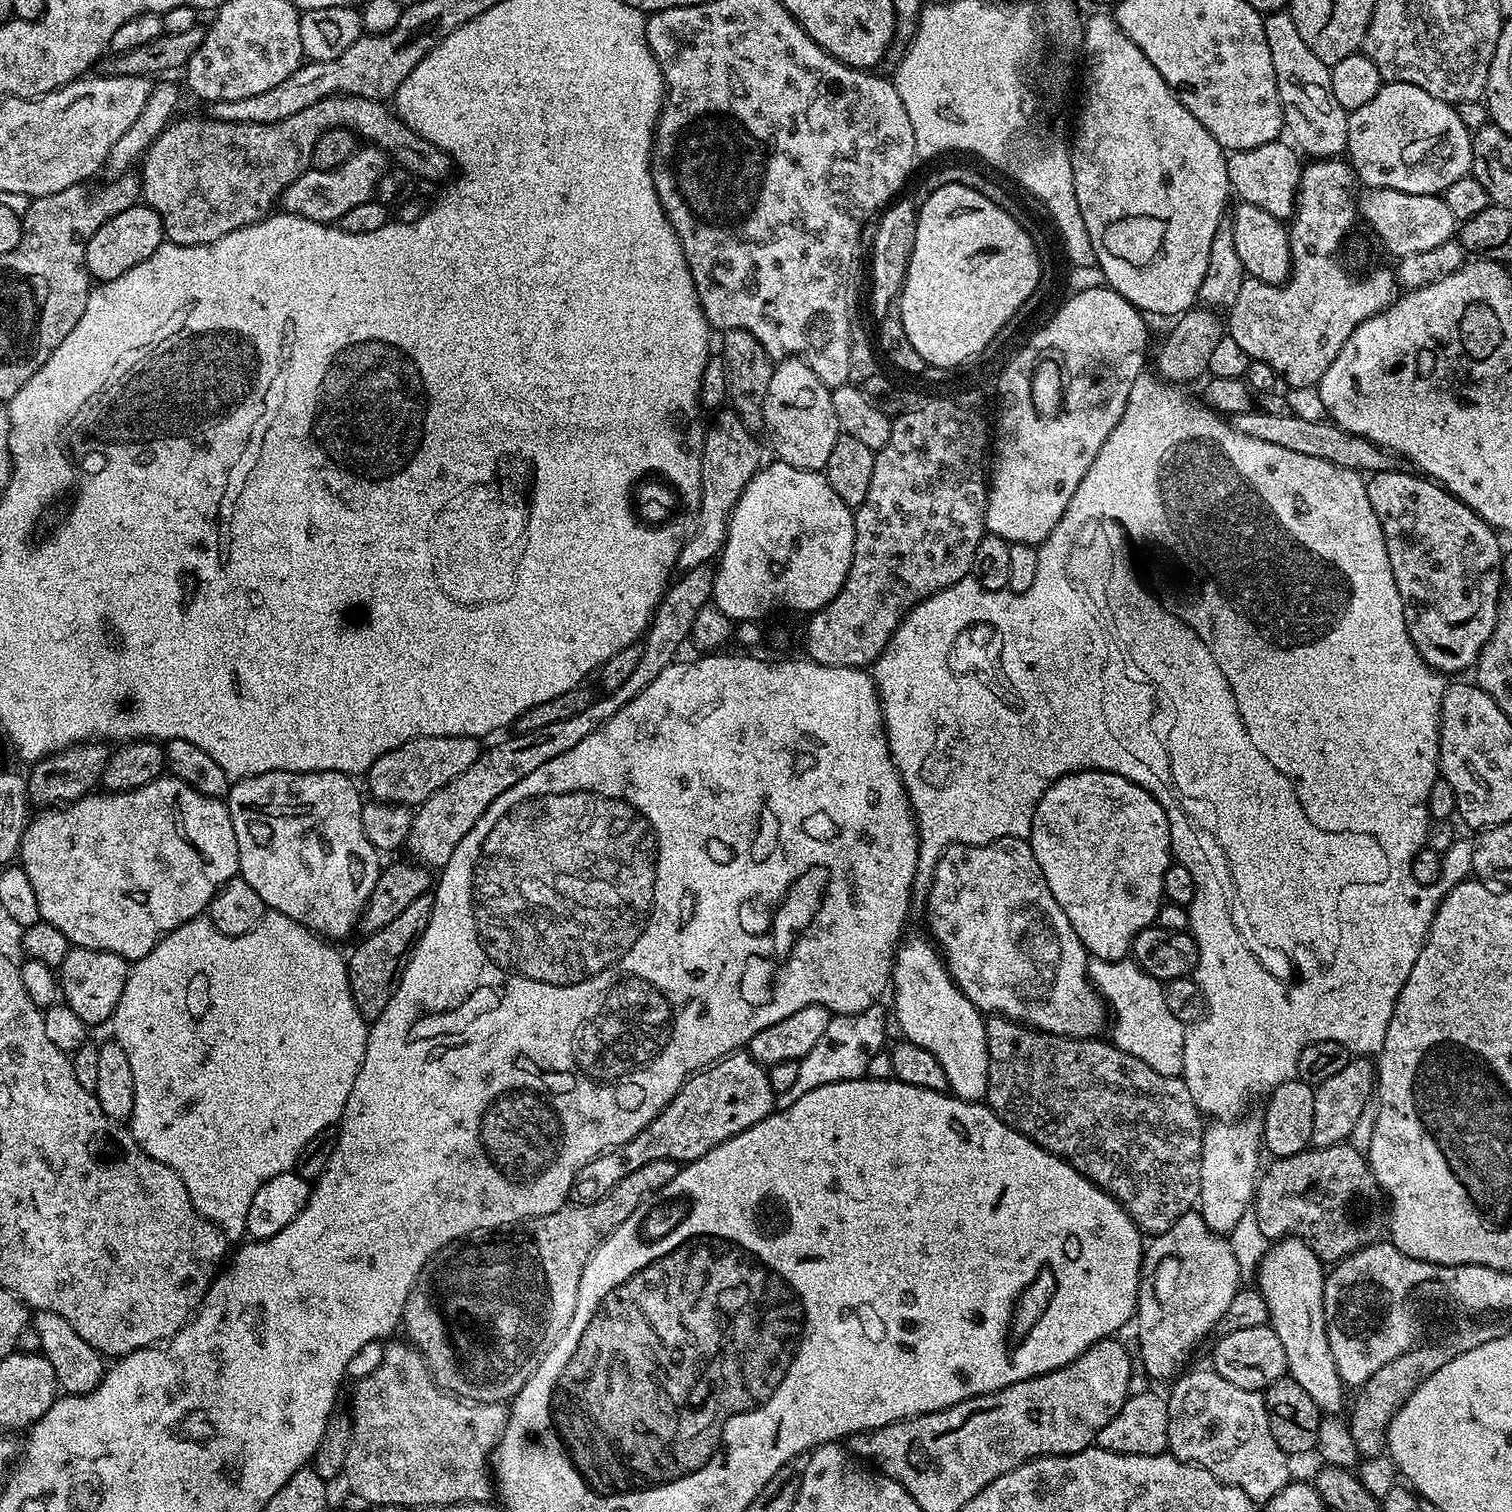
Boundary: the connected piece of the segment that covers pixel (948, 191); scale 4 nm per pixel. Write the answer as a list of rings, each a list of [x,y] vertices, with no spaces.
[[[960,184],[942,186],[941,189],[926,198],[925,204],[921,206],[917,215],[913,252],[909,259],[907,275],[902,283],[902,291],[898,296],[898,312],[902,316],[902,326],[906,330],[906,338],[910,338],[910,346],[914,346],[914,350],[918,350],[918,354],[922,354],[925,365],[932,367],[933,364],[936,368],[954,368],[950,370],[956,370],[959,364],[967,365],[973,358],[980,356],[984,347],[995,338],[1002,326],[1006,326],[1008,320],[1034,294],[1036,288],[1041,287],[1040,273],[1042,273],[1042,267],[1039,252],[1035,248],[1030,234],[1006,210],[970,186]]]

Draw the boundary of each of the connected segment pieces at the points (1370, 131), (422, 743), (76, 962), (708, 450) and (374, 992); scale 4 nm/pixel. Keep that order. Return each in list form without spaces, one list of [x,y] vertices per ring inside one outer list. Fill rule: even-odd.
[[[1385,83],[1366,106],[1358,106],[1358,110],[1348,114],[1346,156],[1355,179],[1370,188],[1402,190],[1406,194],[1434,196],[1444,193],[1452,183],[1458,182],[1458,178],[1472,171],[1473,133],[1470,128],[1468,132],[1463,118],[1456,112],[1459,111],[1453,105],[1434,98],[1434,94],[1426,94],[1426,90],[1418,86]]]
[[[419,736],[375,760],[368,768],[366,779],[371,799],[385,800],[387,804],[418,806],[434,790],[442,790],[446,782],[454,782],[462,770],[470,770],[482,751],[475,736]]]
[[[69,947],[66,958],[61,962],[58,969],[58,983],[63,1003],[68,1004],[70,1010],[74,1010],[74,1014],[78,1014],[78,1018],[82,1018],[84,1024],[89,1026],[95,1026],[95,1024],[107,1025],[118,1006],[118,998],[122,998],[122,990],[126,990],[129,967],[129,961],[122,959],[118,954],[95,952],[89,948]]]
[[[731,410],[721,411],[717,416],[720,417],[713,424],[711,421],[704,433],[700,508],[696,511],[690,534],[685,535],[684,545],[680,547],[676,559],[676,568],[680,570],[700,566],[719,557],[728,533],[728,519],[732,516],[732,508],[738,502],[742,490],[746,490],[750,478],[754,478],[754,474],[762,467],[760,448],[752,437],[755,435],[742,423],[739,416]]]
[[[431,891],[422,894],[422,898],[414,898],[394,922],[382,926],[382,930],[367,933],[364,941],[347,957],[348,981],[354,1002],[364,1019],[371,1022],[377,1020],[386,1010],[390,998],[394,998],[394,990],[402,982],[402,974],[408,965],[408,957],[416,948],[416,943],[426,934],[426,926],[430,922],[430,914],[434,914],[434,895]]]

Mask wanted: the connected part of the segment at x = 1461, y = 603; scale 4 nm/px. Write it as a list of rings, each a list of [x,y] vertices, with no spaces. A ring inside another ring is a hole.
[[[1404,471],[1373,472],[1367,477],[1366,483],[1370,506],[1374,506],[1374,514],[1378,514],[1378,522],[1382,526],[1382,534],[1386,542],[1386,554],[1390,558],[1390,566],[1394,570],[1394,582],[1398,586],[1398,594],[1402,598],[1402,610],[1406,618],[1408,633],[1412,641],[1416,643],[1418,654],[1435,671],[1441,674],[1449,674],[1448,672],[1460,672],[1463,668],[1471,669],[1480,656],[1482,646],[1486,646],[1490,634],[1494,634],[1496,606],[1502,599],[1502,577],[1500,574],[1502,547],[1500,548],[1499,540],[1501,537],[1498,535],[1497,529],[1491,528],[1477,512],[1470,510],[1470,506],[1463,504],[1457,496],[1451,496],[1445,488],[1415,471]]]

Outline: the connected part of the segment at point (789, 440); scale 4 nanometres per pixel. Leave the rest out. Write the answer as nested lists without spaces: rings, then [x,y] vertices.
[[[789,358],[779,361],[773,367],[770,374],[770,387],[766,390],[766,402],[760,412],[764,419],[763,431],[768,432],[768,440],[776,451],[775,459],[781,464],[789,464],[798,470],[810,470],[811,472],[823,472],[826,462],[830,462],[830,450],[834,450],[834,442],[840,435],[840,423],[834,414],[834,402],[832,401],[832,389],[828,388],[810,370],[806,361],[799,358]]]

